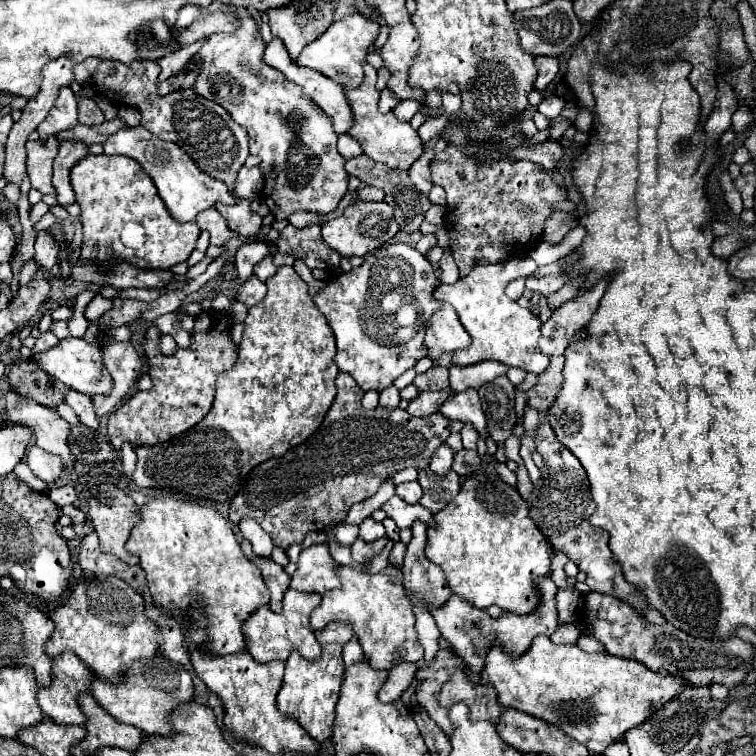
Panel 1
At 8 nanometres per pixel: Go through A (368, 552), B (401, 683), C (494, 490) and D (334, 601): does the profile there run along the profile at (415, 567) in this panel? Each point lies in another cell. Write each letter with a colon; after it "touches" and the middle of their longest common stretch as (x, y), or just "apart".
A: apart
B: apart
C: touches (436, 563)
D: touches (404, 587)

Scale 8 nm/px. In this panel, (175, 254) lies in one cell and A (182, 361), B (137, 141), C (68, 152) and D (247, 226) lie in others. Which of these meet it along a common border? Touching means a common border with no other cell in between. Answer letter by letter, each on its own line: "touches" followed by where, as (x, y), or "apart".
A: apart
B: touches (153, 185)
C: touches (70, 179)
D: apart

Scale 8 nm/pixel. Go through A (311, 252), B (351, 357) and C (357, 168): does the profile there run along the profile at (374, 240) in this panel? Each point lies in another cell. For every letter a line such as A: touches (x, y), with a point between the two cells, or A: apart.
A: touches (327, 244)
B: touches (370, 252)
C: touches (393, 214)

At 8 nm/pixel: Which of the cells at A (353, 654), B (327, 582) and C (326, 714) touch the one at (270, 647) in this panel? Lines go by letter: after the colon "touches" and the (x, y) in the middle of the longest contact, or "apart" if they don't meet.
A: apart
B: touches (305, 590)
C: touches (300, 654)

